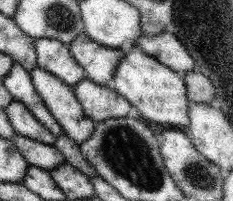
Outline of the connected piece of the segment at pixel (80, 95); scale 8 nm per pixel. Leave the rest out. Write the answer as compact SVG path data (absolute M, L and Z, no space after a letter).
M89 78L82 79L72 86L77 102L81 104L85 115L94 122L108 118L126 117L130 103L114 90L97 85Z

